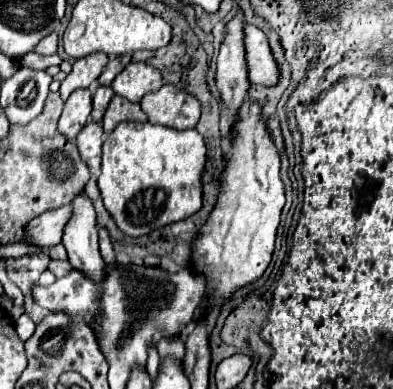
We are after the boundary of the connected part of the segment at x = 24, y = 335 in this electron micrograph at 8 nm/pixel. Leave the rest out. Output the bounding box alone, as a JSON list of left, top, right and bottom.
[16,314,36,340]

